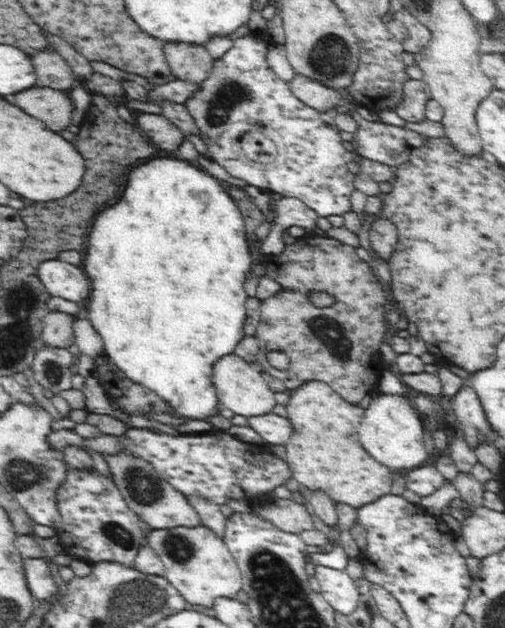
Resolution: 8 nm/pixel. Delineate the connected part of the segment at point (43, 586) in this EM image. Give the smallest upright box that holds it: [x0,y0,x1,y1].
[23,558,58,601]

